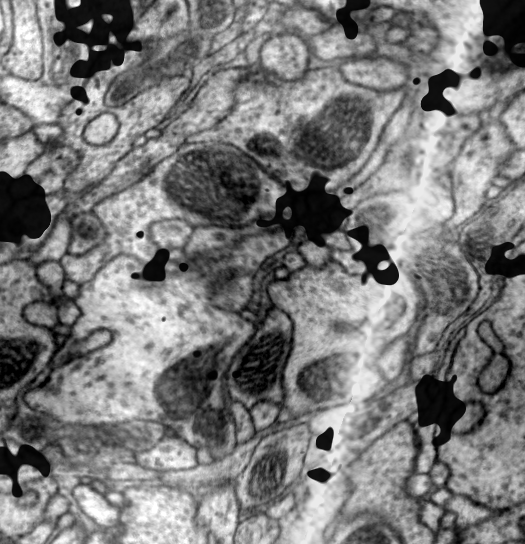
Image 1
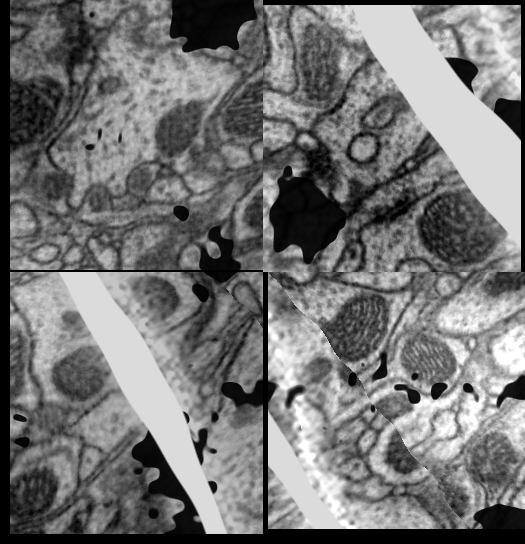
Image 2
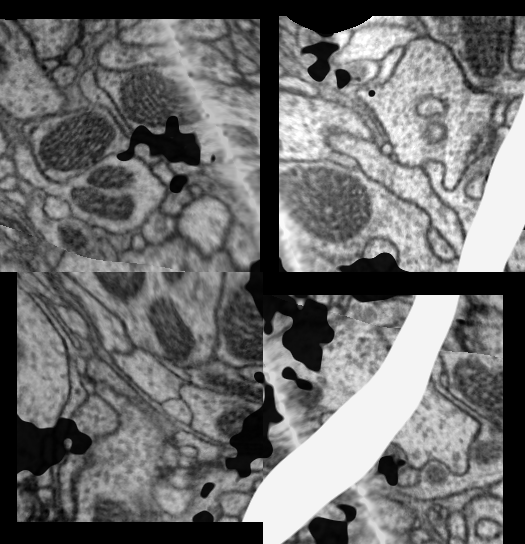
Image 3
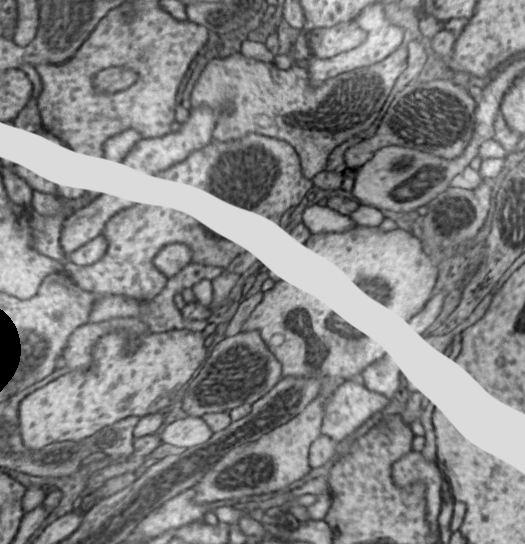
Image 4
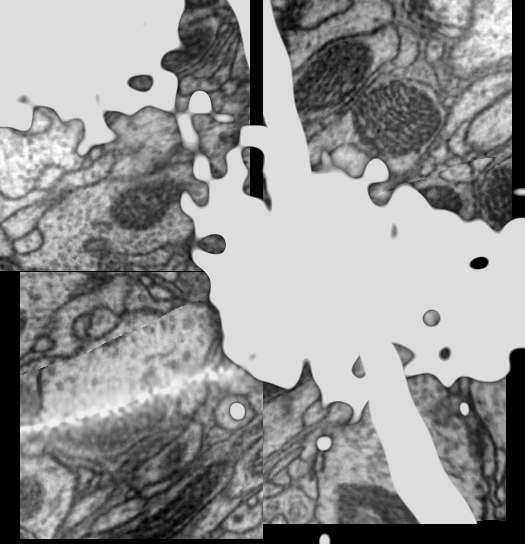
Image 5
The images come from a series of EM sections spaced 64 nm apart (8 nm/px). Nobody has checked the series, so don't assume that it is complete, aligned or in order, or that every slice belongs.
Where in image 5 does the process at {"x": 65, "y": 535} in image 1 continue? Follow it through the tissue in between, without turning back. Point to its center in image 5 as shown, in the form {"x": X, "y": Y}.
{"x": 126, "y": 512}

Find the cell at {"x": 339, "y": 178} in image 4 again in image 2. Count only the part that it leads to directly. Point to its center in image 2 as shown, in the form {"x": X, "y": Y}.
{"x": 352, "y": 431}

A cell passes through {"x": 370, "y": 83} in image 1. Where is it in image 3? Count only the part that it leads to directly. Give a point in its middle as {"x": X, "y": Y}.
{"x": 111, "y": 55}

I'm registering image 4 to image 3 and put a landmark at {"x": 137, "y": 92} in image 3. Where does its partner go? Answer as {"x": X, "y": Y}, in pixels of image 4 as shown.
{"x": 360, "y": 93}

